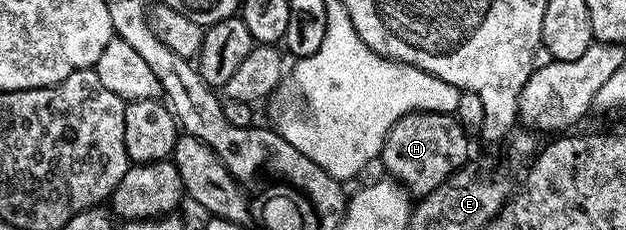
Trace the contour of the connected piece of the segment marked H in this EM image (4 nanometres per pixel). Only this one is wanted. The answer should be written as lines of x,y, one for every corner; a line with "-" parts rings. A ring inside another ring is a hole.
422,111
421,113
408,113
390,131
384,140
384,150
379,155
379,164
384,164
384,169
389,178
399,181
413,198
419,199
437,189
452,173
456,173
469,164
468,141
470,134
460,126
460,122
450,113
435,113

